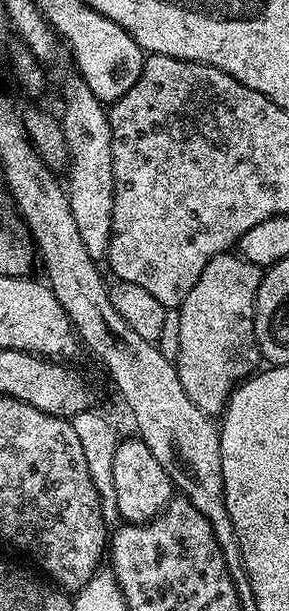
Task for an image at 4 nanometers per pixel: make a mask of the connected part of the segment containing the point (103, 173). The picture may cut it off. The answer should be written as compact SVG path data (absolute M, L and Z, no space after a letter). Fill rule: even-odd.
M71 76L64 82L64 114L60 127L68 149L66 193L70 212L74 212L74 225L82 235L86 252L97 260L108 253L112 239L112 213L114 212L114 156L112 155L112 129L108 123L105 103L90 92L83 78Z

